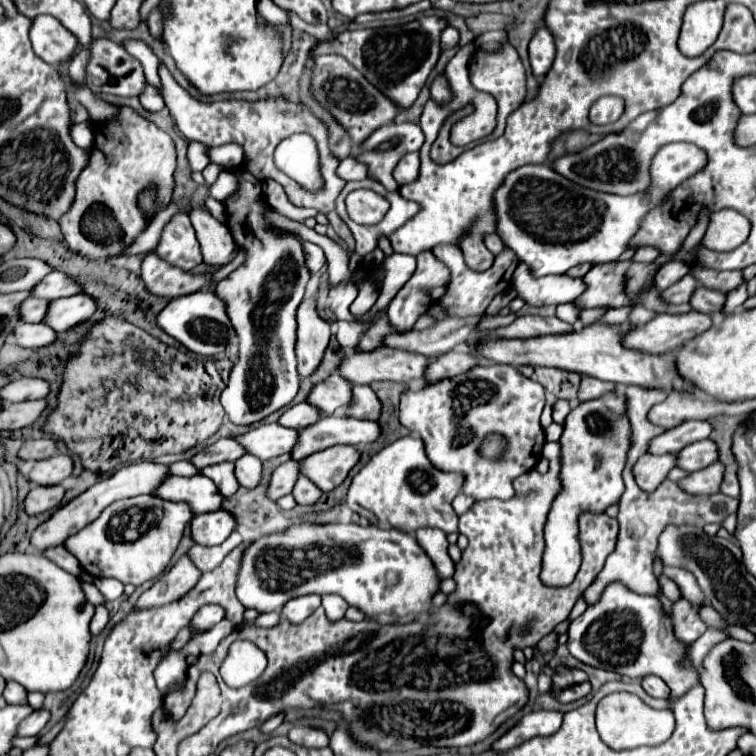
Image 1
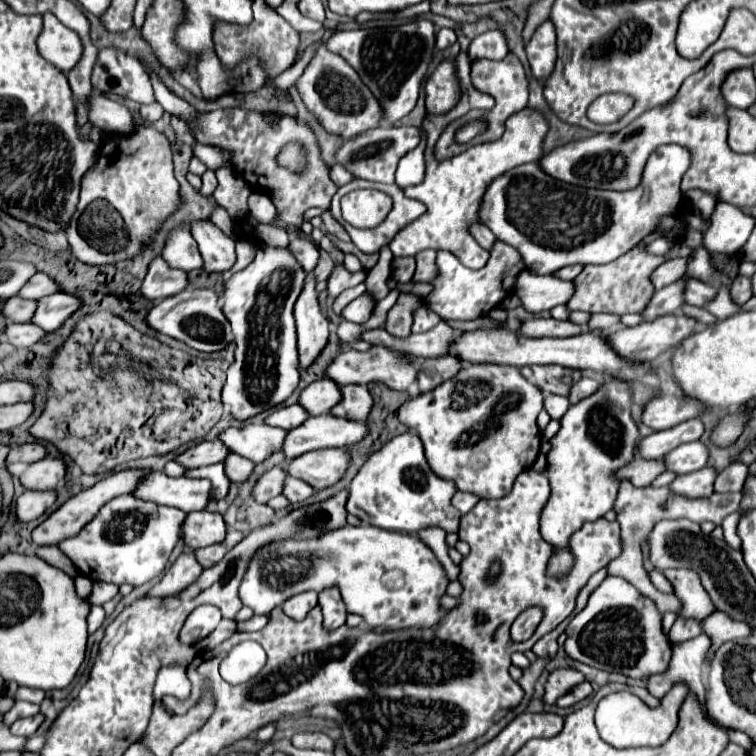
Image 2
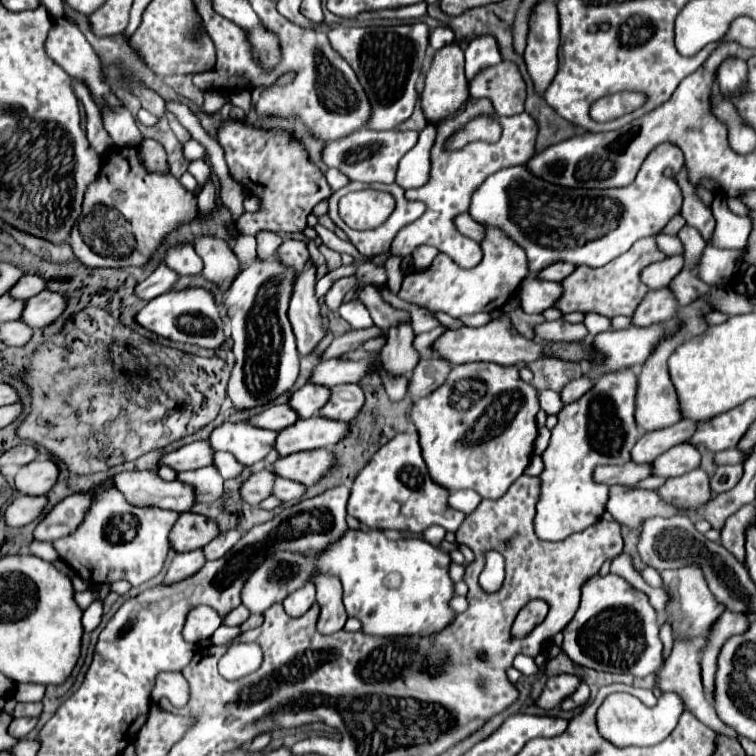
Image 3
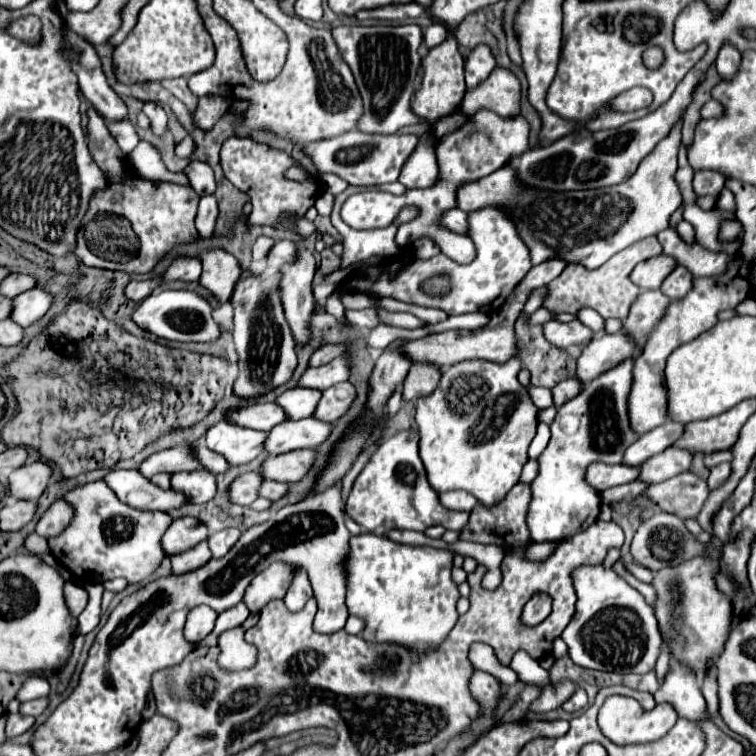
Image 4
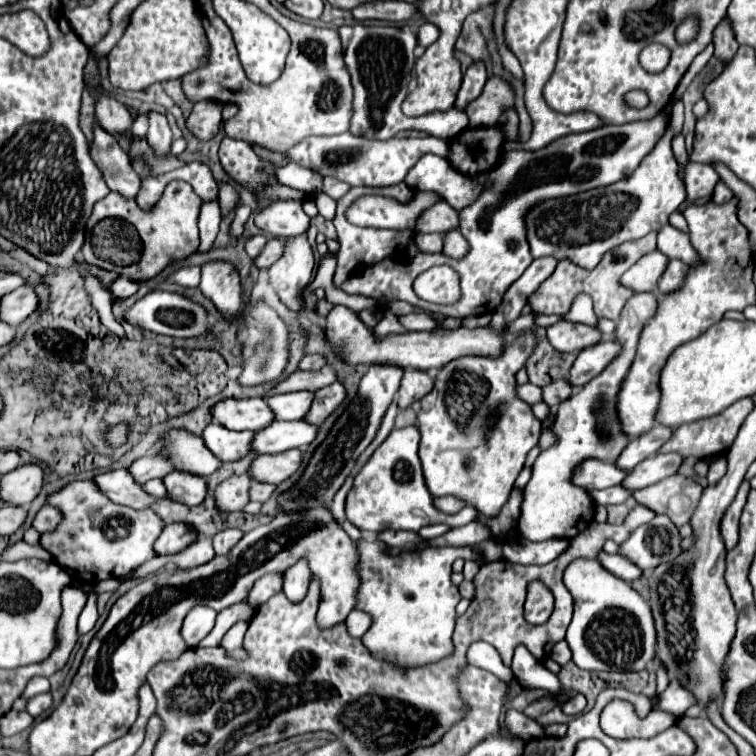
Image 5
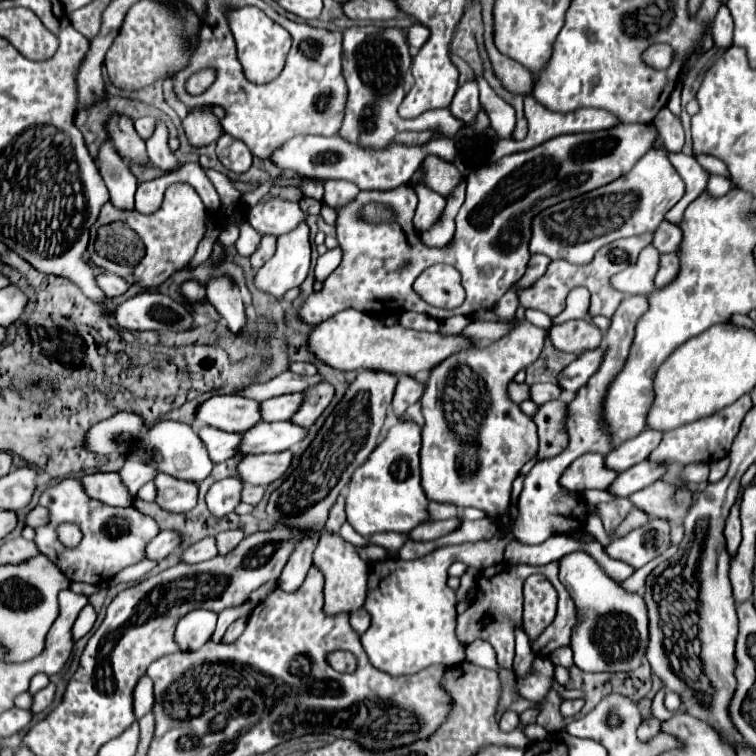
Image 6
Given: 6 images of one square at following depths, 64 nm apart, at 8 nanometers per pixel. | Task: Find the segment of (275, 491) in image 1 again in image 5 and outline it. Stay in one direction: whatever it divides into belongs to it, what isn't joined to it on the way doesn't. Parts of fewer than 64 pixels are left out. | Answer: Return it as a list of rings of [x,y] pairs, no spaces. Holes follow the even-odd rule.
[[[242,474],[242,476],[232,476],[228,480],[224,480],[216,492],[216,506],[222,512],[232,512],[232,510],[242,510],[248,502],[248,490],[252,486],[252,476],[250,474]]]

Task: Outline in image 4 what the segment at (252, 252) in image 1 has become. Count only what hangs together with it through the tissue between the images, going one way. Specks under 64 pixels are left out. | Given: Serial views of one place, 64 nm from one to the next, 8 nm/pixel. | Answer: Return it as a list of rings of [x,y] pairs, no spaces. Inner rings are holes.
[[[244,272],[230,298],[234,308],[234,344],[238,352],[238,378],[234,382],[236,398],[258,398],[292,380],[298,366],[296,342],[284,318],[280,284],[262,280],[258,274]]]

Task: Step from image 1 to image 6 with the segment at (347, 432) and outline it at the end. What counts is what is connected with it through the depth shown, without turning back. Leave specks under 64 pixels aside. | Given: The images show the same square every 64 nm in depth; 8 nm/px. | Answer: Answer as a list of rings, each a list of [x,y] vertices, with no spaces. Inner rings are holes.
[[[258,422],[254,430],[248,430],[242,440],[244,454],[284,452],[306,438],[308,430],[294,422]]]

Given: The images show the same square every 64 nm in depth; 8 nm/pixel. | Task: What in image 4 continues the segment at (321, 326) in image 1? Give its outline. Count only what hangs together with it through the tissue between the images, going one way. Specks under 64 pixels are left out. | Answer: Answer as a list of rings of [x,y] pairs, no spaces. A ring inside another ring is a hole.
[[[298,244],[298,250],[302,250],[302,254],[298,254],[298,262],[282,268],[282,304],[296,344],[306,346],[312,338],[310,320],[316,306],[312,294],[316,260],[302,244]]]

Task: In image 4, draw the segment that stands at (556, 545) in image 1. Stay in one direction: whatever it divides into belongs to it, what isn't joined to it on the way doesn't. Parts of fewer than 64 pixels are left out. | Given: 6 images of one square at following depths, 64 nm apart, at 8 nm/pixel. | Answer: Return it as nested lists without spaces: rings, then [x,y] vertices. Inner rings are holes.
[[[632,360],[618,364],[604,372],[596,380],[584,386],[578,398],[572,398],[558,408],[556,420],[550,426],[552,438],[548,448],[540,454],[540,472],[532,482],[532,502],[528,526],[536,542],[544,540],[566,540],[586,526],[594,524],[602,494],[586,482],[586,468],[592,462],[620,464],[624,452],[636,442],[638,434],[630,428],[628,418],[628,396],[632,390]]]

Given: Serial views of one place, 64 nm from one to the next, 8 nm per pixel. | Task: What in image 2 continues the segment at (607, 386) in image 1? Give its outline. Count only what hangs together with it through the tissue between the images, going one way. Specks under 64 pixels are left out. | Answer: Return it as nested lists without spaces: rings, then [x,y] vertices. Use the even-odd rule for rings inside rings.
[[[584,376],[580,382],[576,382],[576,386],[574,386],[574,390],[570,392],[570,398],[568,398],[568,400],[570,400],[572,404],[576,404],[576,402],[580,402],[580,400],[592,396],[600,386],[602,386],[602,382]]]

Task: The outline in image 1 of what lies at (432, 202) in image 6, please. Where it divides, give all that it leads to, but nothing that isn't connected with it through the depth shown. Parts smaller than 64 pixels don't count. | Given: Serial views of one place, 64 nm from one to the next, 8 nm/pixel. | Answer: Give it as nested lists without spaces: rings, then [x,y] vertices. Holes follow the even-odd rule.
[[[490,234],[490,236],[486,236],[486,246],[490,248],[490,252],[492,254],[500,254],[500,252],[504,252],[508,246],[504,244],[504,240],[498,236],[498,234]]]

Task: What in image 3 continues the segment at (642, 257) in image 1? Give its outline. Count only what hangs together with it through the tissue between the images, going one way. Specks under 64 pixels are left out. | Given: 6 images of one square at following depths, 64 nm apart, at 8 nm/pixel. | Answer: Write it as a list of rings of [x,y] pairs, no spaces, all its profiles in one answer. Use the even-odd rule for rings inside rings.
[[[658,234],[658,236],[656,236],[656,244],[658,244],[658,250],[662,250],[666,256],[684,254],[684,248],[682,248],[682,242],[678,240],[678,236]]]

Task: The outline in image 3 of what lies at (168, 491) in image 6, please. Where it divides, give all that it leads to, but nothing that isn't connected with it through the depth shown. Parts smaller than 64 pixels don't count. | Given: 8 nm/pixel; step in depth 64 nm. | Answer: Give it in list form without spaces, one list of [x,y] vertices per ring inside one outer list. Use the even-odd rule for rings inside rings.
[[[204,466],[190,472],[178,474],[180,482],[198,486],[198,502],[216,502],[224,494],[224,478],[216,466]]]

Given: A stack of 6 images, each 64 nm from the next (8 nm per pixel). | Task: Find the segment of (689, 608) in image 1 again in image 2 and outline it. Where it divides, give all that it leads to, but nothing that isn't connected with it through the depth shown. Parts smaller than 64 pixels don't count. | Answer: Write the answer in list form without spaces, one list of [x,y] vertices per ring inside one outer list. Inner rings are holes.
[[[634,486],[634,490],[620,490],[618,492],[618,498],[614,502],[614,510],[618,514],[616,520],[622,524],[622,554],[616,556],[614,560],[610,560],[610,564],[606,566],[608,576],[622,576],[624,580],[628,580],[640,594],[652,598],[662,614],[666,610],[672,610],[676,614],[676,622],[674,622],[674,626],[670,628],[670,634],[668,634],[672,644],[678,644],[678,642],[684,642],[688,638],[698,636],[702,632],[702,622],[698,622],[694,618],[682,618],[682,602],[676,596],[662,594],[652,584],[650,574],[644,568],[644,548],[648,546],[652,528],[660,520],[676,520],[676,518],[688,518],[688,520],[698,522],[698,524],[704,522],[704,520],[710,520],[710,522],[714,522],[718,526],[728,514],[738,510],[740,498],[742,498],[740,492],[734,492],[734,494],[718,494],[718,492],[714,492],[710,498],[686,498],[686,496],[674,494],[668,486],[646,488],[646,490]]]

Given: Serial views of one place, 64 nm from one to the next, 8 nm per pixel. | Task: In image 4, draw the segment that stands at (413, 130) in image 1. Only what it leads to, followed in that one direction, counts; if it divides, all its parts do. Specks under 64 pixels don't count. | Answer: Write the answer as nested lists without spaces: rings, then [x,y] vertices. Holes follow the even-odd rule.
[[[352,130],[350,134],[342,134],[338,138],[328,138],[322,142],[306,144],[306,154],[314,160],[320,172],[334,172],[344,178],[348,184],[356,186],[376,186],[396,182],[402,162],[410,156],[418,142],[414,134],[366,134],[360,130]]]

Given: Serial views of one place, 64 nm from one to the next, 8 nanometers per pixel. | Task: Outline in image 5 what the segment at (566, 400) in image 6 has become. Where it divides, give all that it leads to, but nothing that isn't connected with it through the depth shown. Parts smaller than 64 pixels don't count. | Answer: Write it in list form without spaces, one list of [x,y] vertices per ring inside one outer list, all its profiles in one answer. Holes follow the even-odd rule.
[[[548,418],[548,420],[542,424],[542,434],[540,434],[540,448],[542,448],[542,450],[546,450],[550,444],[554,444],[554,434],[552,434],[552,430],[550,430],[552,420],[554,420],[554,418]]]

